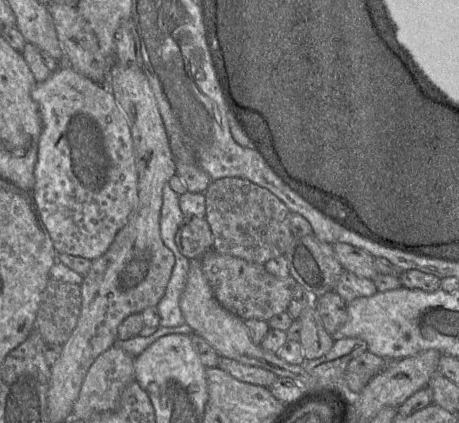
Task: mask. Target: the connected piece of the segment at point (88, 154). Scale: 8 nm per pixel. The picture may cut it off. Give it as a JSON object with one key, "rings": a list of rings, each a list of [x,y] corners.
{"rings":[[[60,64],[48,79],[37,83],[31,91],[31,98],[39,107],[42,121],[42,132],[39,139],[37,162],[34,169],[35,184],[31,195],[57,254],[79,256],[93,261],[109,249],[116,234],[126,224],[129,215],[137,203],[138,172],[129,123],[107,85],[91,81],[66,64]]]}

